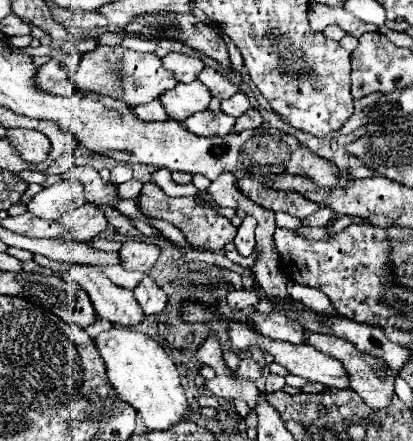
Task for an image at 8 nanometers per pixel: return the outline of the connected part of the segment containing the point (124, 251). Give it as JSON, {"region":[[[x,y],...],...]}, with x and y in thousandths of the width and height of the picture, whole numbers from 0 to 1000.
{"region":[[[310,544],[295,553],[291,571],[291,603],[305,612],[339,612],[358,617],[387,580],[387,562],[378,553],[358,553],[344,544]]]}

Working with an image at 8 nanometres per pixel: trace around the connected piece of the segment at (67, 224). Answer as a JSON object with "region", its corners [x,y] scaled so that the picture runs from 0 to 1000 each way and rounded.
{"region":[[[203,463],[160,490],[145,494],[145,508],[155,512],[150,544],[155,549],[218,549],[228,535],[247,531],[262,512],[252,485],[228,463]]]}

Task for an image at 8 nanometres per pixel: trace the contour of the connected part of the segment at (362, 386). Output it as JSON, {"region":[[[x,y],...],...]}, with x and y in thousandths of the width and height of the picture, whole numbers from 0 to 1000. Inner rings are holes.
{"region":[[[755,753],[755,785],[785,803],[799,803],[804,812],[823,816],[828,830],[838,834],[843,853],[852,853],[852,884],[872,893],[877,912],[896,925],[896,930],[925,930],[939,925],[954,898],[954,862],[959,862],[959,844],[915,807],[901,803],[881,803],[872,798],[852,776],[833,771],[833,766],[814,766],[814,762],[794,762],[794,757],[765,757]]]}

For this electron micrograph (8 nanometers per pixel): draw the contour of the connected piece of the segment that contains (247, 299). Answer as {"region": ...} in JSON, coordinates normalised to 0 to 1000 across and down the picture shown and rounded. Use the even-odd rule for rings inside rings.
{"region":[[[557,658],[547,671],[547,685],[557,698],[591,703],[596,694],[620,694],[625,676],[615,662],[600,662],[600,658]]]}

